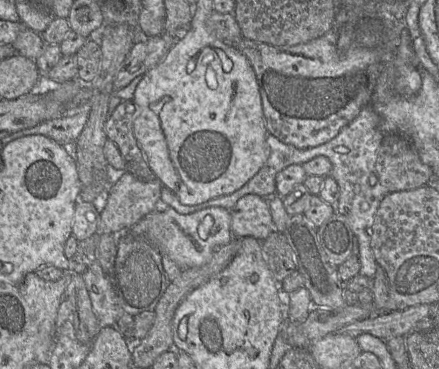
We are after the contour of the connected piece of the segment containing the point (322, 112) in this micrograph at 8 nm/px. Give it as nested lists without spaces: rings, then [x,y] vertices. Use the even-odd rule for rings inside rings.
[[[361,18],[357,23],[337,25],[323,36],[294,46],[273,46],[247,38],[231,44],[246,56],[260,88],[268,133],[299,149],[322,145],[369,105],[380,73],[391,62],[401,43],[404,22],[396,18]]]

